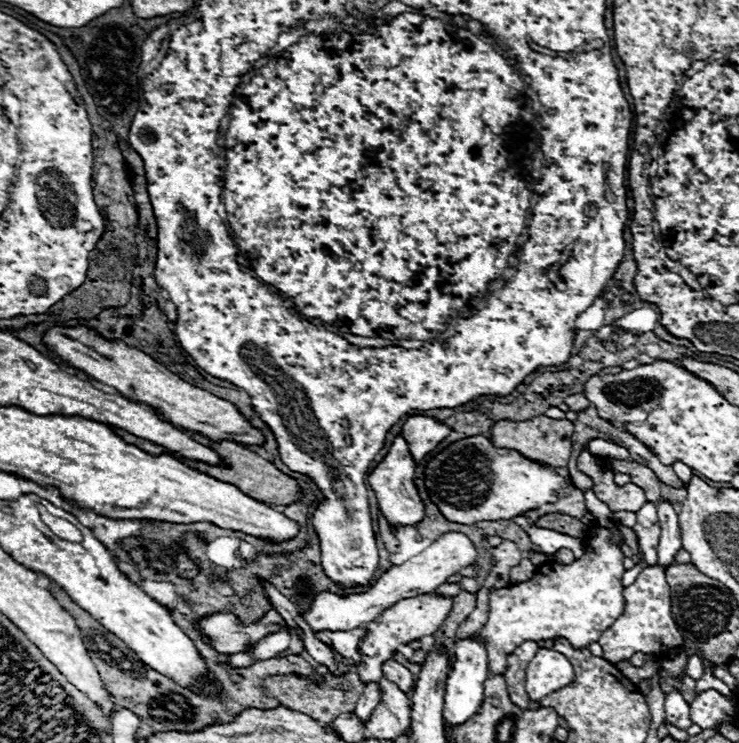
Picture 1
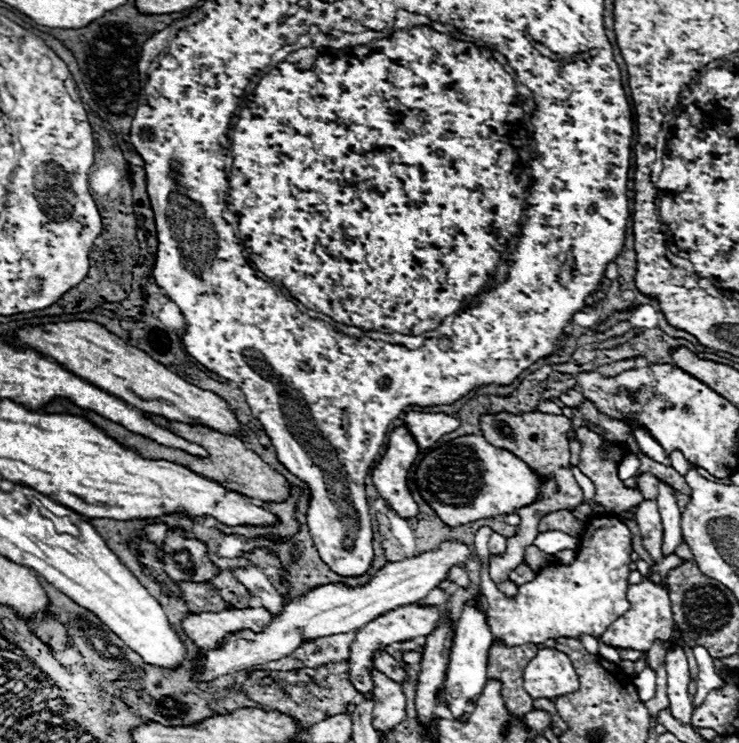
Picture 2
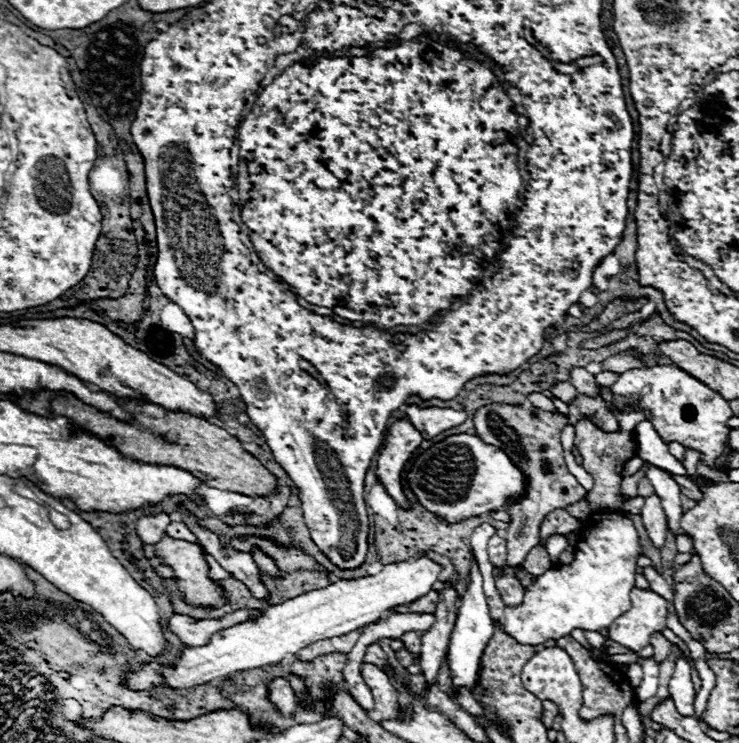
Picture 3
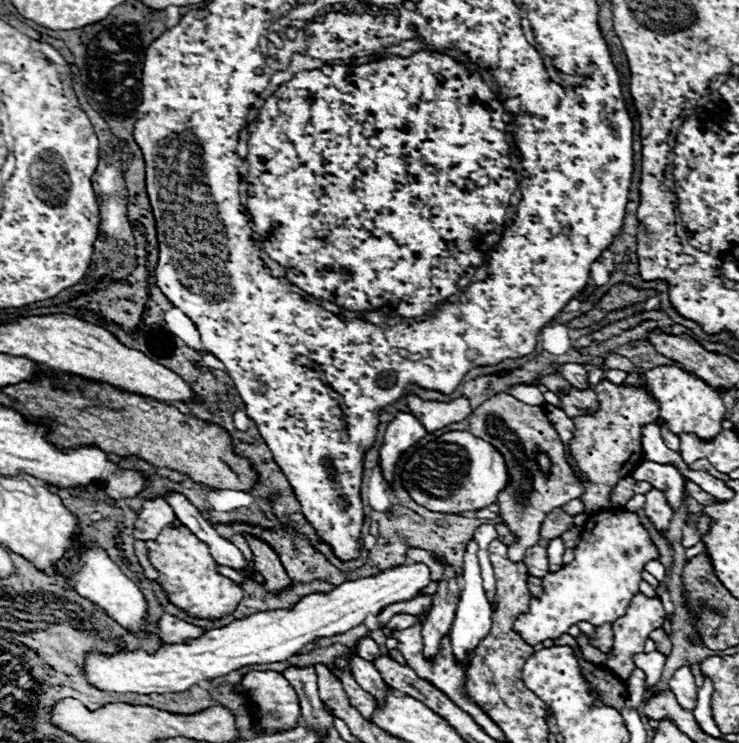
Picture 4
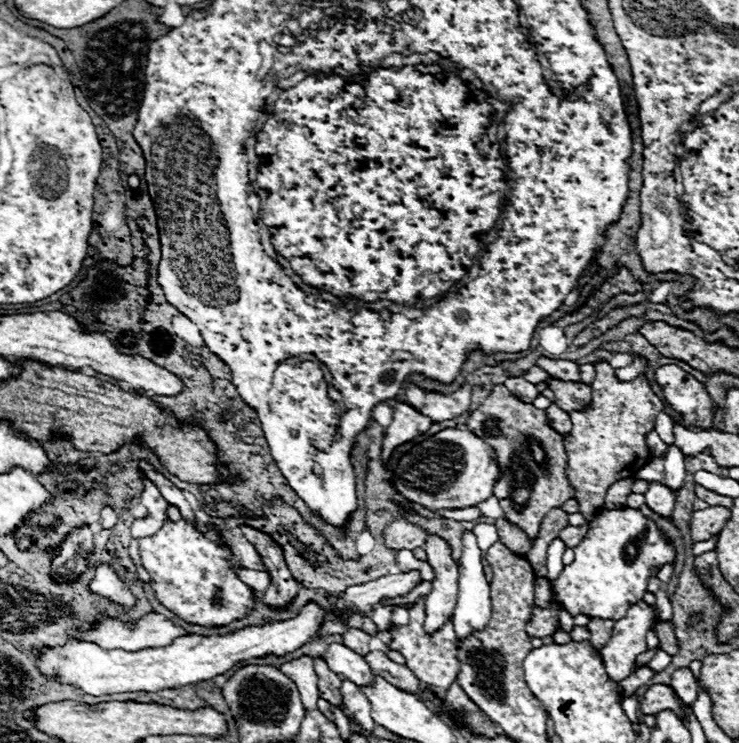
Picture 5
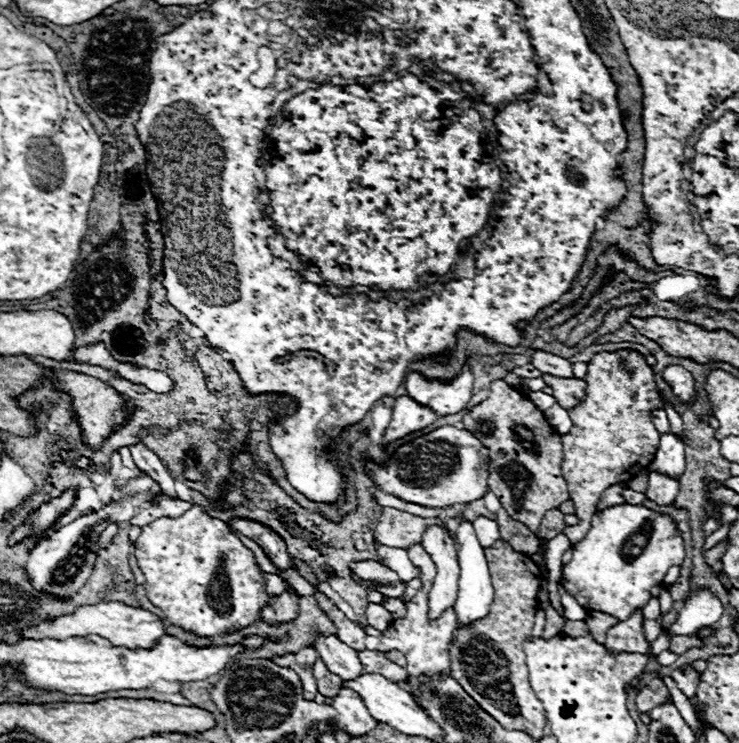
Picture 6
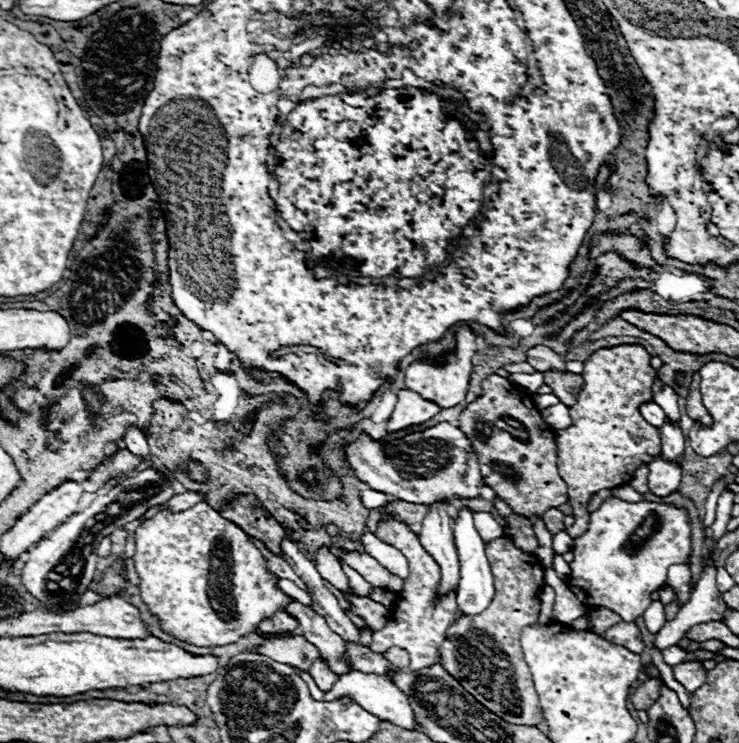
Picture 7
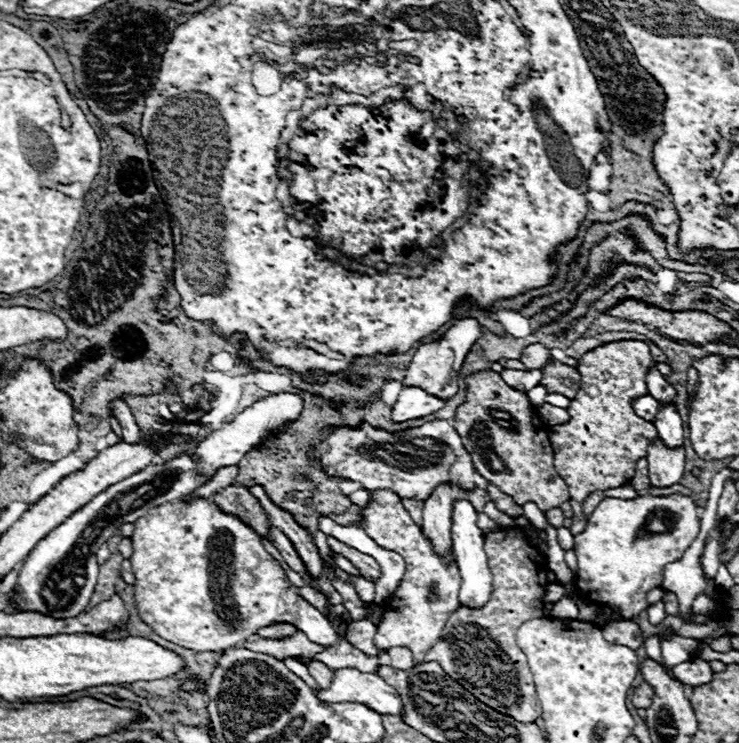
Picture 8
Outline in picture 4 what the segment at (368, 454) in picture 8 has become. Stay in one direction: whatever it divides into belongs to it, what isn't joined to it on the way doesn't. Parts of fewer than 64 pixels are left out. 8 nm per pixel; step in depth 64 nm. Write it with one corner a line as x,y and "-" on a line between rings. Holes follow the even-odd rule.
448,432
438,436
436,440
424,444
424,448
416,450
410,460
402,466
400,472
402,478
402,486
408,490
408,494
412,496
412,500
420,506
424,506
426,510
432,512
440,512
440,514
466,514
466,512
476,512
482,508
488,508
490,504
498,502
498,494
508,486
510,476
508,476
508,468
504,464
502,454
490,446
488,442
476,438
470,432

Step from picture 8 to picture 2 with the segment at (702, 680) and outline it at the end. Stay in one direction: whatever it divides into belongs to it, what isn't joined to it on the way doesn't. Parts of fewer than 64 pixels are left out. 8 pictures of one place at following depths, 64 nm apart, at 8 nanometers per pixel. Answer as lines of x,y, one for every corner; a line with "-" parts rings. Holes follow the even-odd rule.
672,646
666,654
666,672
668,672
668,708
670,714
680,724
690,724
692,720
692,698
688,696
688,662
682,646

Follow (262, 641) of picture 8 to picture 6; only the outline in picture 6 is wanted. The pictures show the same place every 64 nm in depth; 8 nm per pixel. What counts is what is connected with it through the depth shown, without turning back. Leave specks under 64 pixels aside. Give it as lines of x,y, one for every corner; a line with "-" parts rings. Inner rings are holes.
304,648
298,654
286,654
282,658
274,658
274,662
282,668
290,668
292,672
296,672
300,676
302,688
304,688
304,698
306,700
314,700
318,688
316,688
316,678
312,676
312,664
316,658
316,650
314,648

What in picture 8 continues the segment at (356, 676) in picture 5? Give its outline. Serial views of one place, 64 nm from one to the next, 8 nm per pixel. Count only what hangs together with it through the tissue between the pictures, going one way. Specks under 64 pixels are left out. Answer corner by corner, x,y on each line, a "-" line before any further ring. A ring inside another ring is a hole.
194,500
190,504
184,504
184,502
166,502
164,506
156,506
152,508
144,518
138,518
134,522
134,534
130,536
132,538
132,544
134,544
134,554
130,556
130,562
132,562
132,572
136,576
136,584
134,584
134,598
136,598
136,604
138,604
138,612
140,612
140,618
156,632
160,634
162,638
170,640
170,642
176,642
184,648
192,648
192,650
226,650
230,646
236,646
238,642
250,638
252,634
258,632
258,628
262,626
268,626
272,622
290,622
294,624
298,630
302,630
312,642
316,644
322,644
324,648
332,648
334,644
338,644
338,634
332,630
332,626
328,624
328,620
324,618
322,612
318,612
314,606
310,606
308,602
304,602
298,594
296,594
296,586
292,586
284,574
284,570
280,568
280,564
270,556
266,554
266,550
262,548
262,538
250,530
246,524
242,524
238,518
234,516
228,516
224,512
220,512
220,508
214,504
214,502
208,502
208,500

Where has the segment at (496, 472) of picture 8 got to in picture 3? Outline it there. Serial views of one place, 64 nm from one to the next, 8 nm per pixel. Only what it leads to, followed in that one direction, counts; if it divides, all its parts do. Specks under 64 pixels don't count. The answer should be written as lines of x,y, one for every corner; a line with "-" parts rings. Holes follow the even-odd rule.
488,404
480,408
474,416
476,434
492,444
504,450
516,466
520,466
528,478
528,494
524,502
514,502
508,506
508,514
512,516
512,524
506,532
508,542
508,558
506,566
514,568
520,566
528,554
530,548
538,546
540,536
540,524
546,514
550,514
556,508
566,508
578,500
584,500
586,490
576,482
576,478
568,472
564,462
564,448
560,444
560,432
568,424
568,418
558,412
544,412
540,408
528,406
508,406
508,404

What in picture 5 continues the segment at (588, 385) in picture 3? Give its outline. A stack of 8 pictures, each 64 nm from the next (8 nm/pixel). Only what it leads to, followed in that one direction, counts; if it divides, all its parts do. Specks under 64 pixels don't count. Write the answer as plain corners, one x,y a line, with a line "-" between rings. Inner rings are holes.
540,358
538,366
552,374
554,378
566,380
566,382
582,382
580,380
580,366
570,360
550,360
550,358

